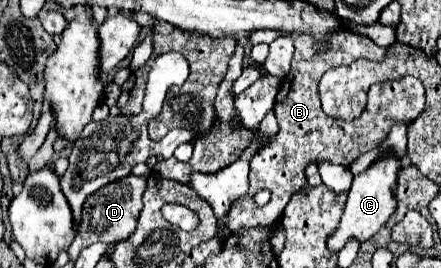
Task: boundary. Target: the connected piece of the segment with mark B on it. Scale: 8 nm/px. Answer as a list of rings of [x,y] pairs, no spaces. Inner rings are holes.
[[[351,32],[351,36],[343,36],[339,44],[343,44],[339,52],[335,52],[335,48],[331,48],[331,52],[319,52],[319,48],[315,48],[315,44],[307,40],[307,36],[295,36],[295,56],[291,62],[291,86],[289,86],[289,92],[275,102],[275,118],[279,124],[279,132],[271,138],[267,146],[263,146],[251,158],[249,196],[253,196],[261,188],[269,188],[271,202],[263,208],[257,208],[253,198],[239,198],[231,206],[227,220],[219,220],[219,228],[223,224],[227,224],[231,232],[243,232],[251,228],[269,228],[283,214],[289,198],[299,190],[303,190],[303,186],[307,186],[305,168],[309,164],[331,162],[331,164],[349,166],[357,156],[377,148],[377,144],[381,144],[389,136],[389,130],[395,122],[413,122],[423,112],[425,90],[421,80],[415,76],[403,76],[397,80],[373,84],[369,88],[367,106],[359,118],[345,122],[345,120],[327,116],[321,108],[319,90],[317,90],[321,76],[331,68],[347,66],[359,58],[381,62],[387,54],[387,48],[375,44],[369,36],[357,34],[357,32]]]

